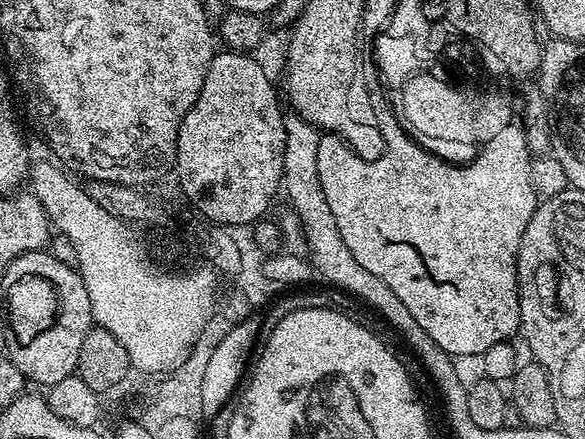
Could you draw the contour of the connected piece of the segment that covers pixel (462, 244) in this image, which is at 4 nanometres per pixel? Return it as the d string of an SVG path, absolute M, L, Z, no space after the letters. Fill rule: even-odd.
M366 54L361 57L360 84L363 84L370 91L370 108L374 111L373 123L384 134L386 153L378 160L362 160L350 149L350 145L342 137L333 134L323 134L320 138L320 146L316 150L316 170L320 170L320 186L324 190L324 198L328 198L332 218L336 218L336 226L340 230L340 238L344 238L344 246L348 246L348 250L352 250L352 258L356 258L356 262L360 262L360 266L364 266L364 270L376 274L376 278L385 282L388 290L392 290L392 294L396 294L396 298L400 298L400 302L404 302L408 314L412 314L412 318L416 318L416 322L420 322L420 330L424 330L424 334L428 334L428 338L432 338L432 342L436 342L436 346L440 346L440 350L444 350L452 358L460 354L482 354L488 350L488 346L496 346L509 341L510 335L513 332L515 335L519 331L522 322L520 302L518 301L518 251L520 250L520 242L524 238L524 230L530 221L528 217L410 216L410 204L458 204L458 212L466 212L466 208L462 208L462 204L470 204L470 208L482 208L482 204L486 204L486 208L490 208L490 204L506 204L506 200L540 200L538 191L535 190L532 182L532 166L530 165L532 157L526 145L526 136L520 130L513 130L508 127L502 130L498 137L482 144L480 151L470 163L450 164L422 147L421 143L404 127L395 105L390 105L386 101L385 94L382 93L383 85L380 83L378 65L373 55Z

